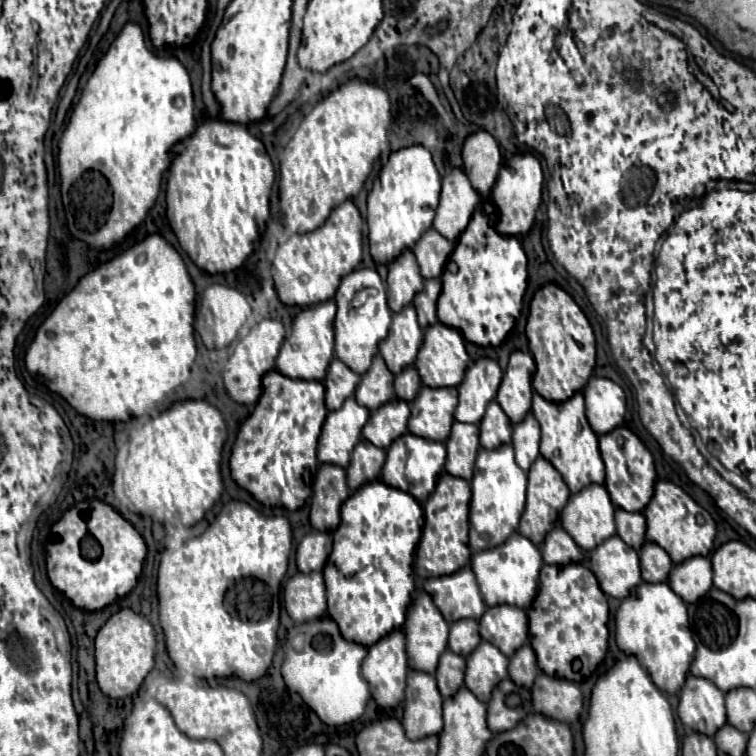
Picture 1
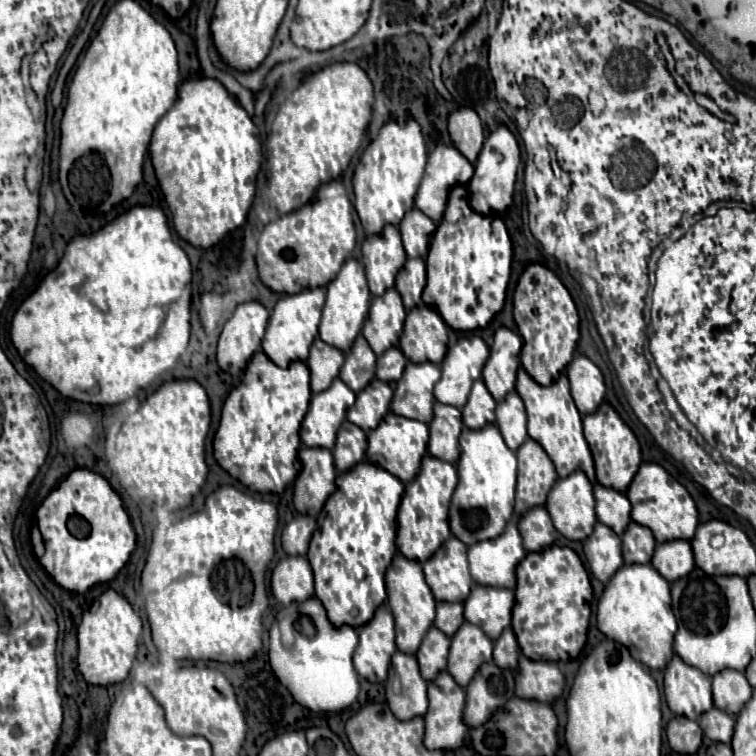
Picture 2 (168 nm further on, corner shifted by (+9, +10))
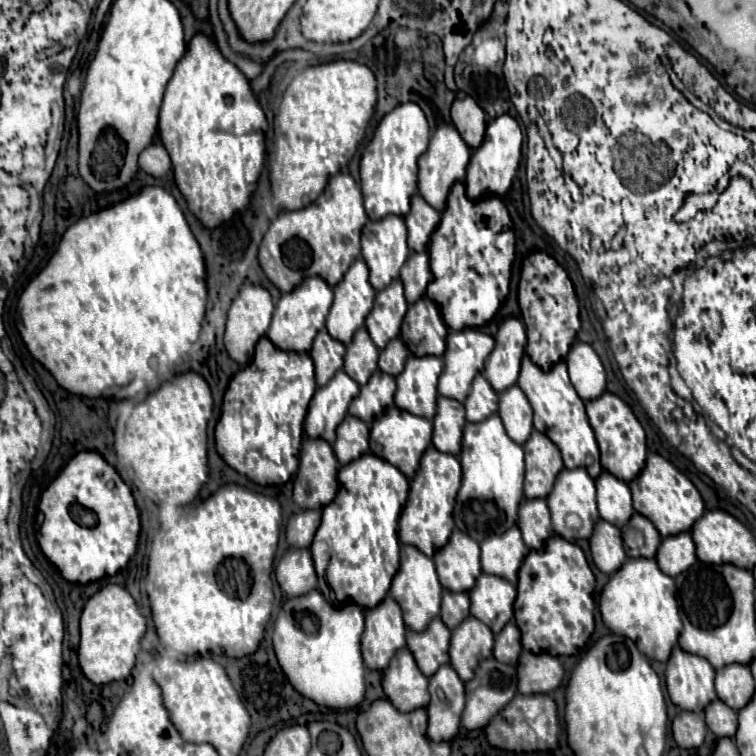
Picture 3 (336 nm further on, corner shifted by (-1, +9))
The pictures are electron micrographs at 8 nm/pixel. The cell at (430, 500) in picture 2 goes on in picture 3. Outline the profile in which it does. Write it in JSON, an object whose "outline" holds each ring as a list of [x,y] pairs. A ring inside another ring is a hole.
{"outline":[[[430,446],[422,460],[420,460],[420,470],[416,472],[416,476],[410,482],[410,494],[406,500],[406,506],[402,510],[400,516],[400,542],[402,544],[410,544],[416,546],[420,552],[424,552],[428,558],[432,558],[432,554],[444,546],[444,542],[448,542],[452,528],[454,528],[454,520],[452,520],[452,510],[454,510],[454,502],[456,502],[456,492],[460,488],[460,480],[462,480],[462,468],[460,468],[460,460],[452,454],[444,454],[438,452],[434,446]]]}

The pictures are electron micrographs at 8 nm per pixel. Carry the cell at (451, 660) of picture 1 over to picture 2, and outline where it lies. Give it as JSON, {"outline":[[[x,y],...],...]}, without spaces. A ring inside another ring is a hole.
{"outline":[[[430,627],[416,653],[416,659],[420,665],[420,675],[426,681],[432,681],[440,671],[446,669],[448,647],[450,647],[450,639],[440,629]]]}

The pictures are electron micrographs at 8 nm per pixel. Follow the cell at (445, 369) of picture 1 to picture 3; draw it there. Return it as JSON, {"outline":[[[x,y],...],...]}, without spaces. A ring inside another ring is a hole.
{"outline":[[[422,296],[416,304],[408,306],[408,314],[404,316],[404,326],[400,332],[402,340],[404,336],[406,336],[406,346],[414,356],[442,356],[444,354],[444,338],[448,336],[448,328],[444,320],[440,318],[440,308],[436,306],[436,302]]]}

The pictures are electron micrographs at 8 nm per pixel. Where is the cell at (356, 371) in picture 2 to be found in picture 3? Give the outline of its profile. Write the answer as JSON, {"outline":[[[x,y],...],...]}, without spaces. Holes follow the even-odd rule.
{"outline":[[[360,328],[354,334],[354,340],[350,346],[346,346],[344,356],[344,372],[352,374],[360,386],[368,382],[368,378],[378,370],[378,348],[370,340],[366,328]]]}

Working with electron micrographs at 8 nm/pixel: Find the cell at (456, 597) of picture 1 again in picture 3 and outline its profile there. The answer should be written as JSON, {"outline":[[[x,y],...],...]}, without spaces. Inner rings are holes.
{"outline":[[[454,530],[450,542],[434,554],[434,564],[442,588],[452,592],[468,592],[482,574],[480,548],[460,530]]]}

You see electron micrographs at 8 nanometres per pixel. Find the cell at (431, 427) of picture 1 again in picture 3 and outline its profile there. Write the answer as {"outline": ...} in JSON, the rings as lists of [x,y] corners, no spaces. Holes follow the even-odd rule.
{"outline":[[[410,356],[404,372],[396,378],[396,406],[410,414],[432,420],[438,400],[438,378],[444,370],[444,360],[438,356]]]}

